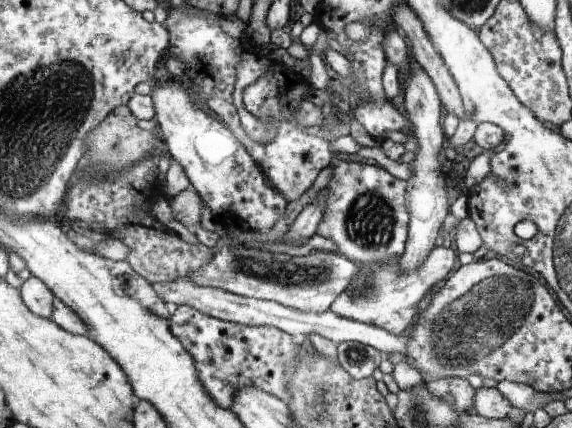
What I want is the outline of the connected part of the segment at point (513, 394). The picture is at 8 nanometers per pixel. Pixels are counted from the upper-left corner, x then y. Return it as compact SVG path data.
M503 380L502 382L498 382L498 388L501 390L501 393L503 393L503 395L512 403L513 407L523 409L525 412L526 411L537 411L537 409L545 407L551 400L556 400L556 399L551 399L551 393L540 392L538 389L535 389L534 387L531 387L530 385L521 384L519 382L512 382L512 381L509 381L509 380Z

